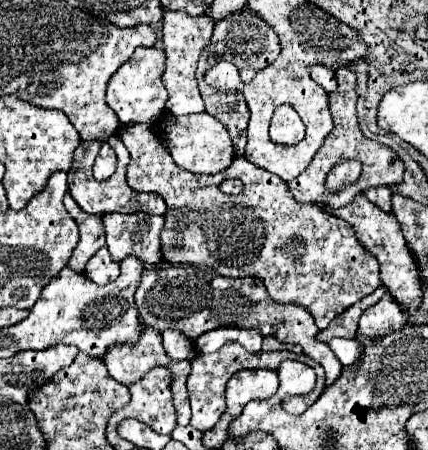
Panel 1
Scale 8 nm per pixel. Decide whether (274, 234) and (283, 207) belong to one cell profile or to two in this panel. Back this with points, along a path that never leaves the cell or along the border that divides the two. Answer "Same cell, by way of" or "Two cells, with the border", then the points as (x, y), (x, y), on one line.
Same cell, by way of (275, 233)

